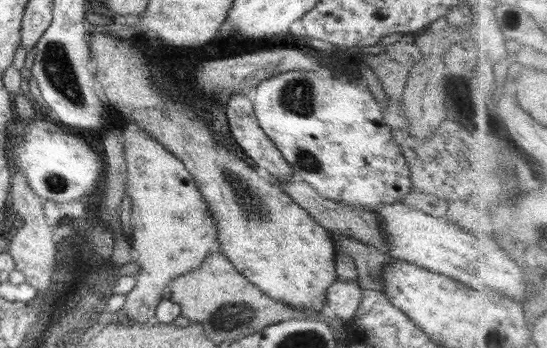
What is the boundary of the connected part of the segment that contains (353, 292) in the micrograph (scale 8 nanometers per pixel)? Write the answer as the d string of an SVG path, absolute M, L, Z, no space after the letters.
M336 281L328 289L328 306L345 323L358 310L362 300L362 288L358 281Z

